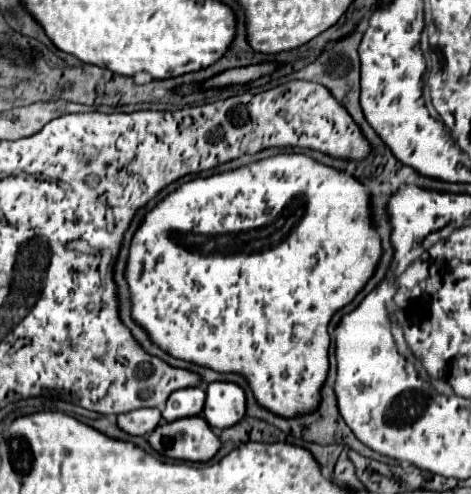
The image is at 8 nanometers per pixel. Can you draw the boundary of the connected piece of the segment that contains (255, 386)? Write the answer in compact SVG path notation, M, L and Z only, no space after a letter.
M277 154L237 170L189 180L169 192L155 204L153 210L145 214L143 222L133 234L125 266L125 280L131 292L131 318L147 332L151 342L169 356L211 368L219 374L241 374L259 406L283 418L297 418L299 414L311 414L311 410L319 406L319 390L323 388L323 382L329 374L331 338L327 326L333 314L353 302L353 298L365 288L377 270L381 254L381 236L371 224L371 198L367 198L367 190L363 190L363 186L359 186L351 174L319 164L305 154Z

